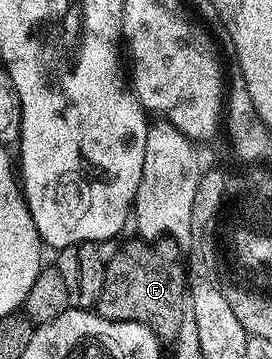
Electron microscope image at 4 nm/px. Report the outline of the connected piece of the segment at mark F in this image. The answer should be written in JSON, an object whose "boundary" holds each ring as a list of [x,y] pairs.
{"boundary":[[[165,236],[155,240],[135,240],[119,247],[117,254],[104,267],[102,296],[94,307],[103,318],[137,322],[150,328],[161,340],[175,340],[182,332],[182,320],[186,317],[186,258],[180,254],[179,241]]]}

